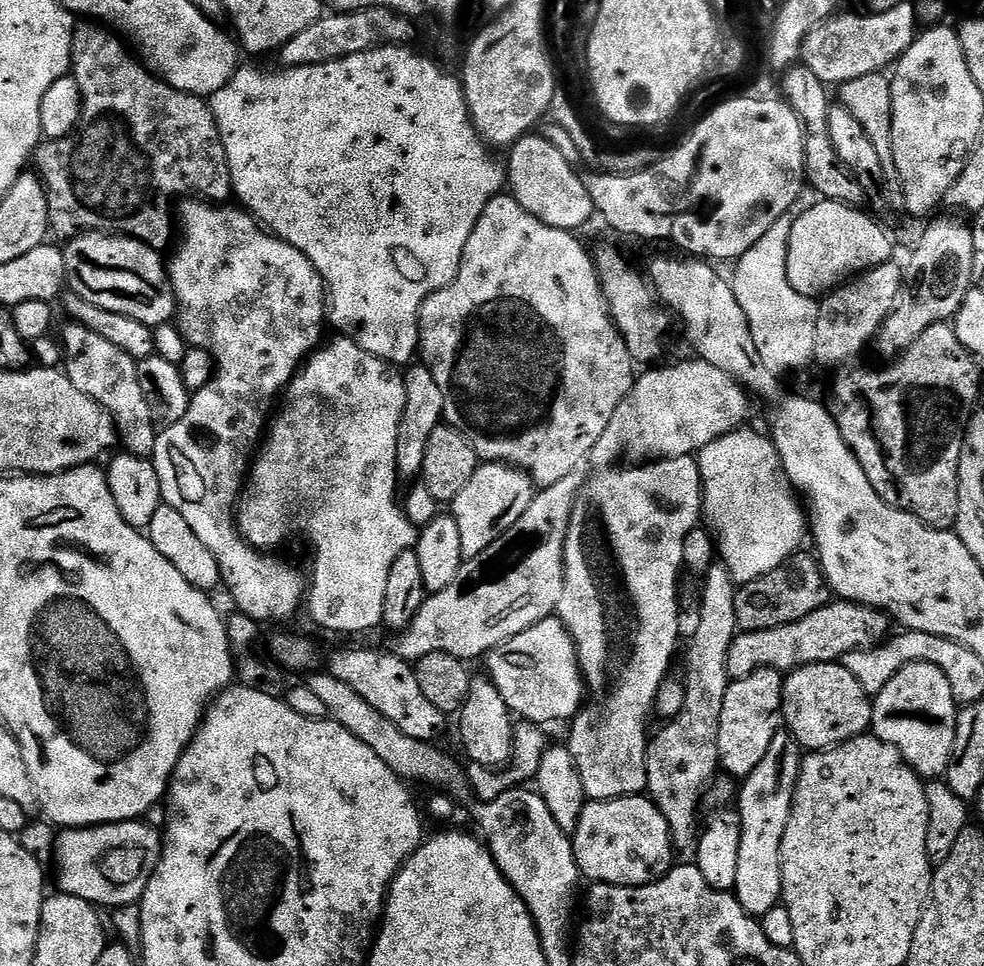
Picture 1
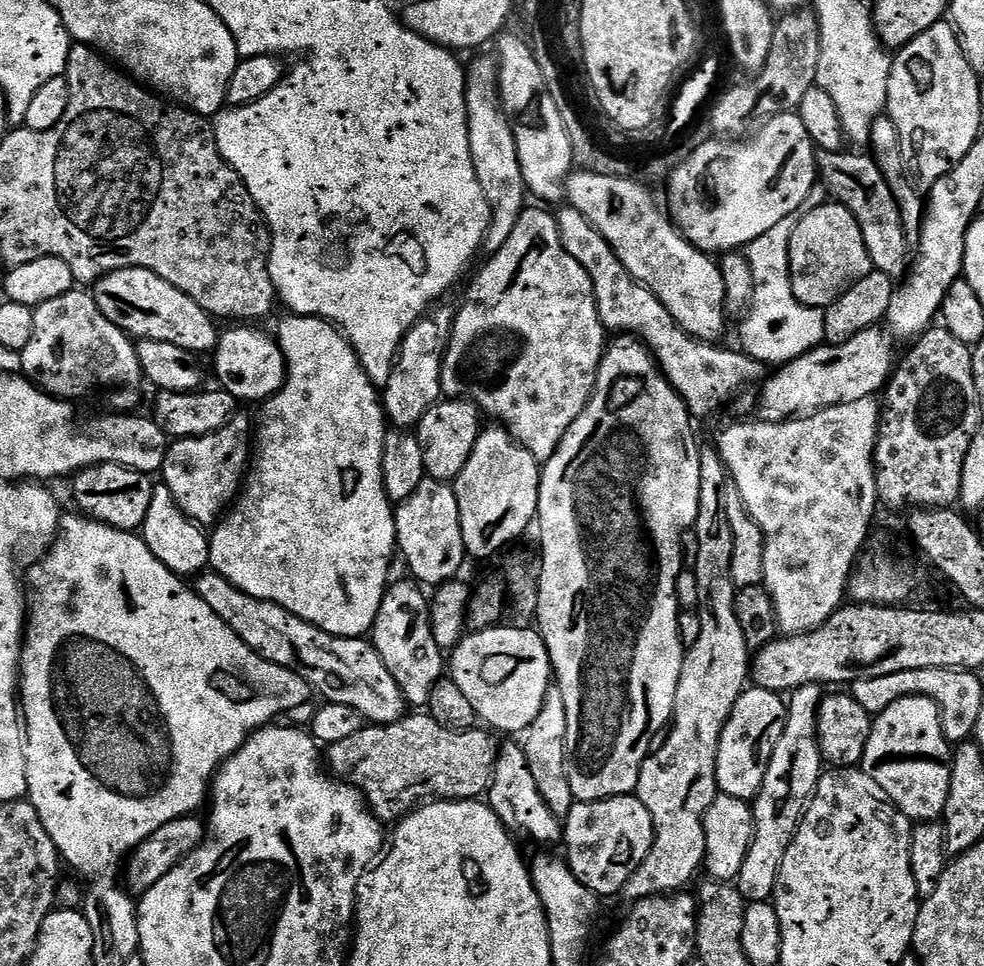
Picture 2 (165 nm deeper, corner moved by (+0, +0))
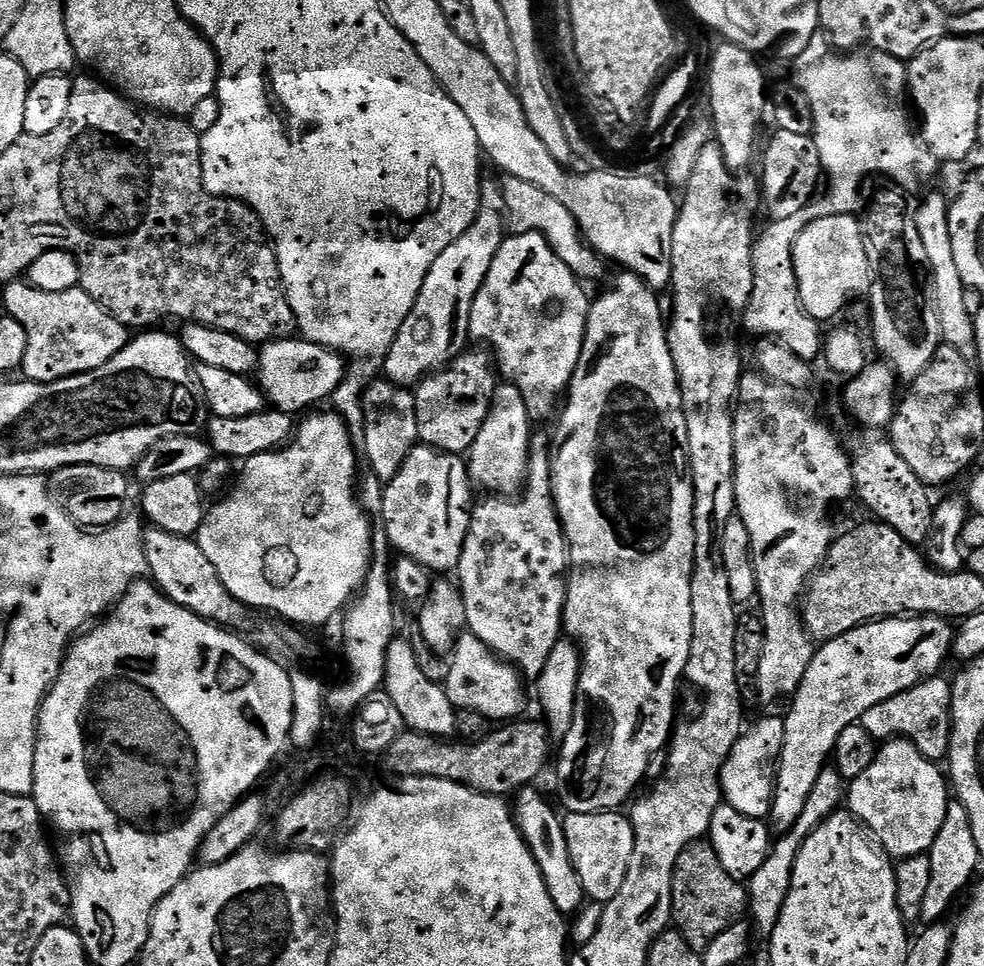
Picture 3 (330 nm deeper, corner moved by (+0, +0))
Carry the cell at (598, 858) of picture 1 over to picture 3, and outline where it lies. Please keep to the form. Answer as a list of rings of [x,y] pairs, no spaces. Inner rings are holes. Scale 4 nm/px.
[[[623,811],[568,812],[563,817],[566,845],[569,847],[570,862],[576,871],[585,897],[589,901],[606,905],[614,894],[622,890],[634,854],[634,830],[631,819]]]

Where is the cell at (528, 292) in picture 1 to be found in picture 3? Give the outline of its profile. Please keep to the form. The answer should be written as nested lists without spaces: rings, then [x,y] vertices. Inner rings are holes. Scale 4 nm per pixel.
[[[517,232],[502,242],[474,298],[468,323],[469,337],[489,344],[484,346],[490,349],[499,375],[521,391],[533,421],[544,420],[552,411],[557,411],[580,361],[590,307],[590,296],[584,293],[583,287],[585,285],[572,273],[570,266],[552,251],[542,232]]]

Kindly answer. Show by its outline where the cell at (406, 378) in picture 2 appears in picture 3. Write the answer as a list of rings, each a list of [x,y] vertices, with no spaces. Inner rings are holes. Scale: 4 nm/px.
[[[488,182],[481,183],[480,186],[480,212],[474,218],[474,222],[438,258],[434,258],[434,266],[430,266],[430,274],[426,274],[426,282],[422,282],[422,290],[418,290],[418,298],[414,302],[414,310],[402,322],[402,330],[394,338],[394,342],[388,351],[388,357],[382,365],[382,372],[387,379],[394,384],[401,386],[415,386],[424,379],[425,376],[432,375],[433,372],[439,372],[442,368],[447,368],[461,352],[465,351],[469,343],[468,323],[470,322],[470,310],[474,306],[474,298],[506,239],[506,217],[502,211],[502,196],[496,188]]]

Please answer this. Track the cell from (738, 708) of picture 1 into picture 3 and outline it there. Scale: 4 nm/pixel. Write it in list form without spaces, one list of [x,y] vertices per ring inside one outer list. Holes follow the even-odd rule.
[[[778,715],[764,716],[756,725],[745,727],[734,750],[726,758],[720,771],[720,791],[723,803],[734,806],[746,818],[764,820],[772,810],[772,796],[776,792],[776,769],[784,745],[784,722]]]

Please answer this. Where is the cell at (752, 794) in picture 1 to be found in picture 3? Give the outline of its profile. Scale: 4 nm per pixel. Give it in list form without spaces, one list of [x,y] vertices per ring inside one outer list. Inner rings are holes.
[[[910,616],[869,620],[867,624],[858,626],[838,638],[823,641],[813,651],[806,678],[802,678],[795,696],[791,697],[792,709],[789,710],[788,716],[783,717],[784,745],[776,769],[776,792],[772,796],[770,813],[771,827],[777,833],[788,832],[794,826],[794,822],[798,822],[798,814],[802,814],[802,806],[806,806],[806,798],[810,798],[810,790],[814,790],[818,774],[824,772],[830,757],[835,753],[842,730],[846,730],[846,726],[851,724],[860,723],[870,706],[878,706],[886,702],[886,698],[894,698],[894,694],[902,694],[922,680],[933,679],[939,673],[936,671],[943,666],[944,659],[950,656],[953,639],[953,625],[944,617]]]

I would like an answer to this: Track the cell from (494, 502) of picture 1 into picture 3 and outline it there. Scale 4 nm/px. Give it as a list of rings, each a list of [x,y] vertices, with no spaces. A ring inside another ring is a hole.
[[[507,382],[497,385],[486,422],[482,424],[466,462],[469,480],[475,487],[503,496],[517,495],[523,489],[527,481],[528,461],[531,459],[530,426],[532,419],[521,391]]]

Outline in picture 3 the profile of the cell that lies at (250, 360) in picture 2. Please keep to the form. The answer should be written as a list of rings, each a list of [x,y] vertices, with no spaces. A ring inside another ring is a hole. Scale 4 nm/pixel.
[[[303,338],[271,340],[258,352],[258,387],[275,411],[304,414],[323,405],[320,404],[323,400],[325,403],[340,389],[346,375],[344,363],[346,360],[341,353]]]

